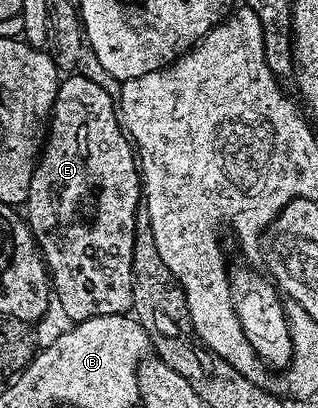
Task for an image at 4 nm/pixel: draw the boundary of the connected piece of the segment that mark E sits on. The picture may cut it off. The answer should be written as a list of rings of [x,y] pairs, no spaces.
[[[82,75],[64,76],[55,96],[55,106],[51,109],[43,152],[29,183],[25,220],[47,263],[53,293],[74,323],[101,315],[127,313],[131,309],[131,264],[137,236],[135,212],[138,209],[140,212],[141,170],[136,150],[121,124],[116,98],[105,91],[105,87],[97,87],[93,79]]]

